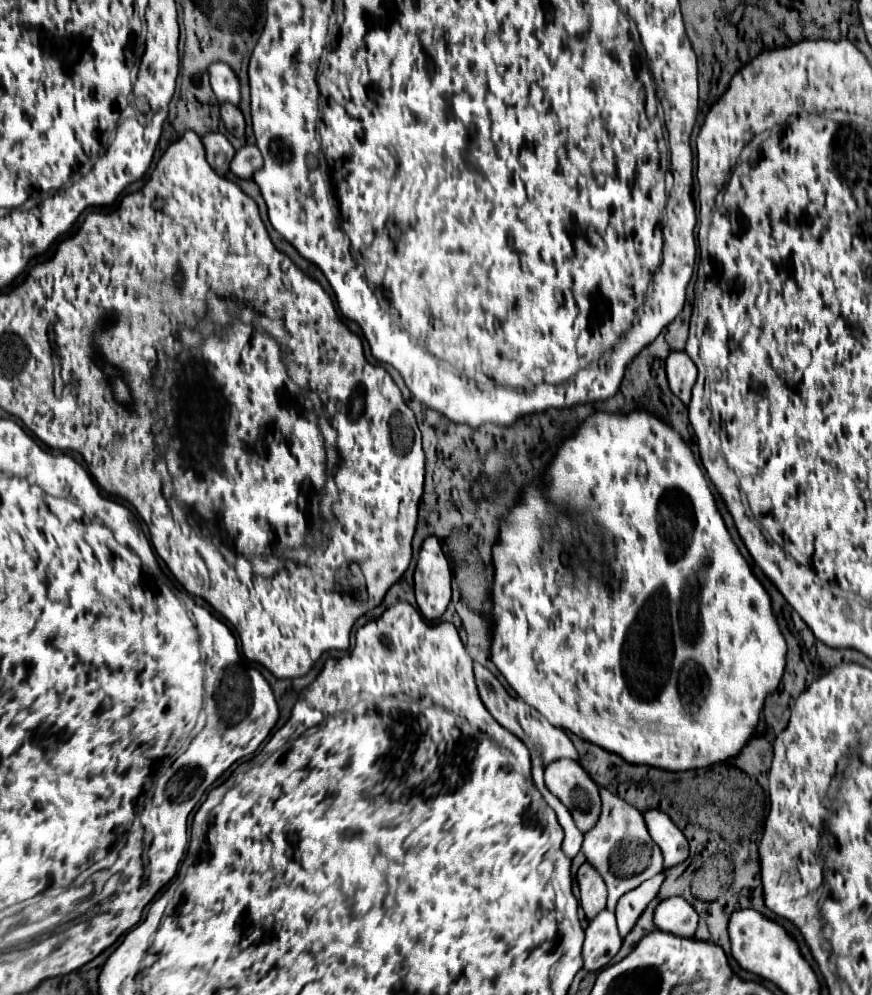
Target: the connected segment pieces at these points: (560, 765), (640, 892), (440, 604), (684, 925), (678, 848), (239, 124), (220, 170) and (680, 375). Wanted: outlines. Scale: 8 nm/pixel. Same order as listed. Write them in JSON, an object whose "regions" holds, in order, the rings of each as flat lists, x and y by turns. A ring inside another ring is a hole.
{"regions":[[[558,760,546,768,544,778,546,778,546,786,550,788,550,792,558,796,572,812,572,818,578,830,588,832,596,824,596,818,600,818,600,792,592,776,576,760]],[[664,872,656,874,652,880,646,880,632,892,624,894,618,900,616,906,616,920,618,920,618,932,624,938,636,924,636,920,642,916,644,908,656,898,656,892,660,890,660,884,664,882]],[[428,536,422,544,414,572,416,602,428,620,436,620,444,614,450,602,450,578,450,566,442,552,440,540,436,536]],[[668,898,658,904,654,922,664,932,692,938,698,926,698,912,684,898]],[[660,810,644,812,644,820,652,840,660,846,664,854,664,868,674,868,690,856,690,846,680,828]],[[222,104,220,114,222,114,222,120,224,120,228,132,234,134,236,138,244,138,246,120,244,120,244,114,240,112,240,108,236,108,232,104]],[[210,132,206,136,202,136,202,142,206,146,206,154,208,154,208,162,210,166,216,170,216,174,226,176,230,172,230,162,232,156,236,154,234,146,228,142,228,138,220,132]],[[672,352,666,360,666,374,668,374,670,390,684,404,688,404,692,396,692,388,696,384,696,376,698,376,698,370,692,358,686,352]]]}

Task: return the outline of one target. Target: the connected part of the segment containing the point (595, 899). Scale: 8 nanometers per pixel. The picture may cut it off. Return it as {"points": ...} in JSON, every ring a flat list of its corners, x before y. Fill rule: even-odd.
{"points":[[588,862,578,868,576,880,580,888,580,906,584,908,586,918,592,920,600,910,606,908,606,884]]}

